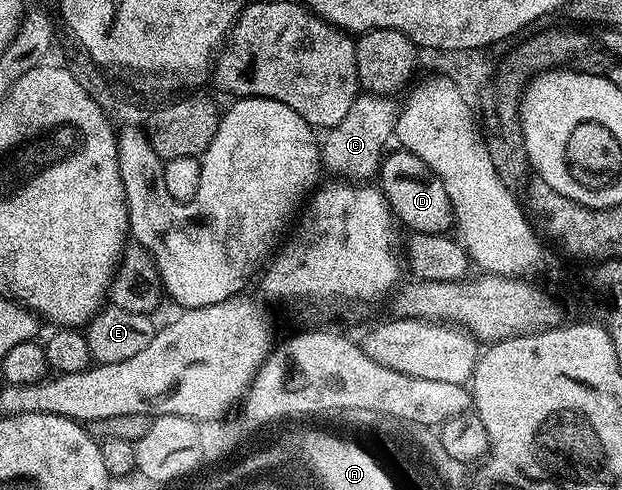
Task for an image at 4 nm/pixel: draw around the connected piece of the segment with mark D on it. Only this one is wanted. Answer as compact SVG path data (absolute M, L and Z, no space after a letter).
M400 147L394 150L394 153L389 151L382 156L379 170L379 188L394 216L413 233L448 234L455 222L447 187L443 187L439 175L435 175L419 155Z

